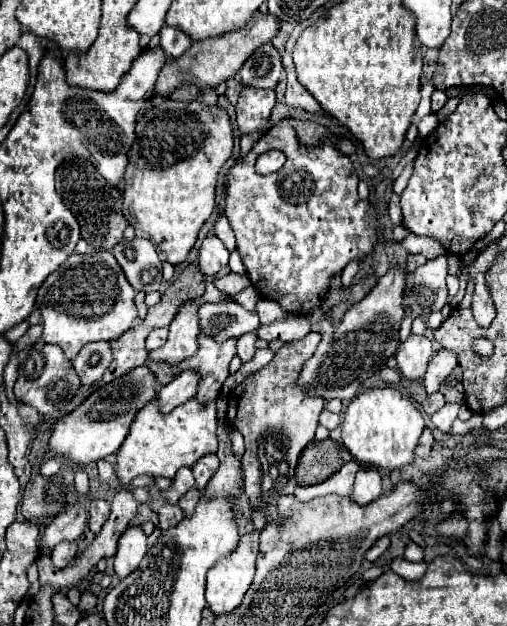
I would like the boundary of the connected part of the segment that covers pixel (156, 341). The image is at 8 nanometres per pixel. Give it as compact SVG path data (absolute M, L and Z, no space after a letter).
M156 328L156 330L152 330L148 334L148 338L146 338L146 348L148 350L160 348L166 342L166 336L168 336L168 328Z

